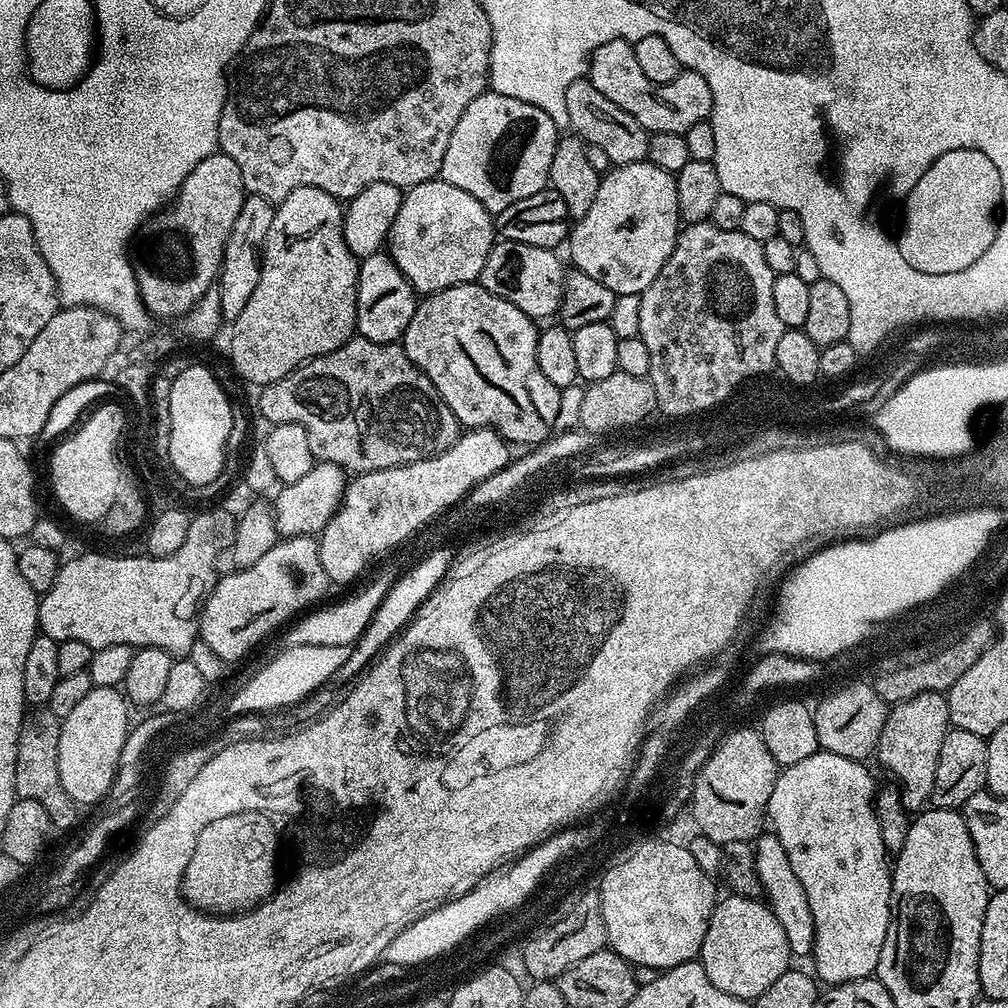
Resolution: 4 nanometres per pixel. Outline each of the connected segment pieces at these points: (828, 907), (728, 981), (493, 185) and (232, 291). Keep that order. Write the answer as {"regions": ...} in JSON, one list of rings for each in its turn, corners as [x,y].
{"regions":[[[[823,750],[810,754],[810,758],[787,765],[777,775],[766,813],[767,819],[772,819],[771,831],[782,842],[794,874],[798,874],[798,882],[806,886],[816,935],[811,959],[816,960],[815,975],[828,986],[866,980],[875,973],[892,917],[892,874],[889,861],[884,861],[872,776],[864,767],[861,761],[842,758],[842,754]]],[[[735,894],[725,897],[712,911],[698,959],[706,970],[706,978],[710,978],[718,990],[726,990],[726,994],[740,1000],[755,1002],[762,990],[790,971],[788,963],[794,960],[790,942],[786,942],[786,933],[778,918],[774,918],[763,899],[751,900]]],[[[485,90],[462,110],[462,118],[458,118],[454,134],[450,134],[450,146],[446,146],[439,179],[450,182],[450,186],[458,186],[458,190],[466,190],[466,194],[474,194],[487,212],[501,212],[521,198],[530,198],[530,194],[538,194],[538,190],[549,187],[550,162],[554,162],[557,139],[556,123],[546,110],[538,110],[530,100],[510,98],[507,92]]],[[[245,195],[242,210],[238,210],[238,218],[234,218],[230,238],[226,238],[224,261],[220,263],[220,274],[214,285],[214,295],[218,298],[221,321],[236,320],[238,314],[242,314],[246,302],[250,302],[250,294],[254,294],[254,286],[258,286],[260,257],[266,230],[270,230],[270,222],[274,222],[275,213],[273,201],[261,196]]]]}

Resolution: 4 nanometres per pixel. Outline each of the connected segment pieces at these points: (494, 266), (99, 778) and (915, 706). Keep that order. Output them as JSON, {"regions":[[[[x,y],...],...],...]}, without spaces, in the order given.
{"regions":[[[[497,239],[486,258],[486,266],[482,266],[478,282],[490,290],[490,294],[498,294],[498,298],[506,298],[506,302],[514,302],[514,306],[518,306],[518,310],[531,320],[544,322],[547,316],[555,317],[559,313],[564,297],[566,267],[556,255],[550,248]]],[[[92,687],[90,694],[78,702],[70,714],[62,717],[60,725],[60,741],[58,742],[58,774],[62,774],[62,786],[66,786],[66,794],[75,800],[77,805],[96,804],[103,801],[113,788],[117,778],[119,755],[122,754],[123,744],[130,731],[128,722],[129,701],[119,687],[99,688]]],[[[923,692],[889,707],[886,726],[882,726],[874,756],[893,776],[889,777],[898,785],[905,808],[916,810],[929,803],[934,774],[938,774],[938,754],[949,729],[948,698],[945,693]]]]}

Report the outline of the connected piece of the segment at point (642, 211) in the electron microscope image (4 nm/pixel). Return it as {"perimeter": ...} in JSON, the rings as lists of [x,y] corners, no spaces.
{"perimeter":[[[645,158],[633,164],[615,165],[601,175],[598,194],[594,194],[590,210],[586,210],[586,214],[571,225],[566,249],[579,271],[590,274],[590,278],[602,282],[602,286],[617,296],[640,295],[646,286],[650,286],[650,282],[654,282],[654,278],[658,278],[662,266],[666,266],[680,237],[681,227],[675,175],[654,166]]]}

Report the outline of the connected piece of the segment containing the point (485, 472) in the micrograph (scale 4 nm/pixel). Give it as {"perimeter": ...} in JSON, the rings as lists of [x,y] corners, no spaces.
{"perimeter":[[[474,428],[456,437],[456,441],[444,452],[425,460],[410,462],[402,466],[394,466],[386,470],[374,470],[353,475],[344,485],[344,495],[340,497],[340,505],[330,522],[318,533],[322,570],[329,575],[344,575],[350,569],[360,568],[360,563],[368,560],[371,552],[378,551],[378,546],[386,546],[391,538],[403,535],[418,517],[426,518],[426,514],[443,510],[459,504],[469,492],[479,486],[484,479],[498,474],[510,463],[508,456],[509,441],[499,436],[492,428]]]}

